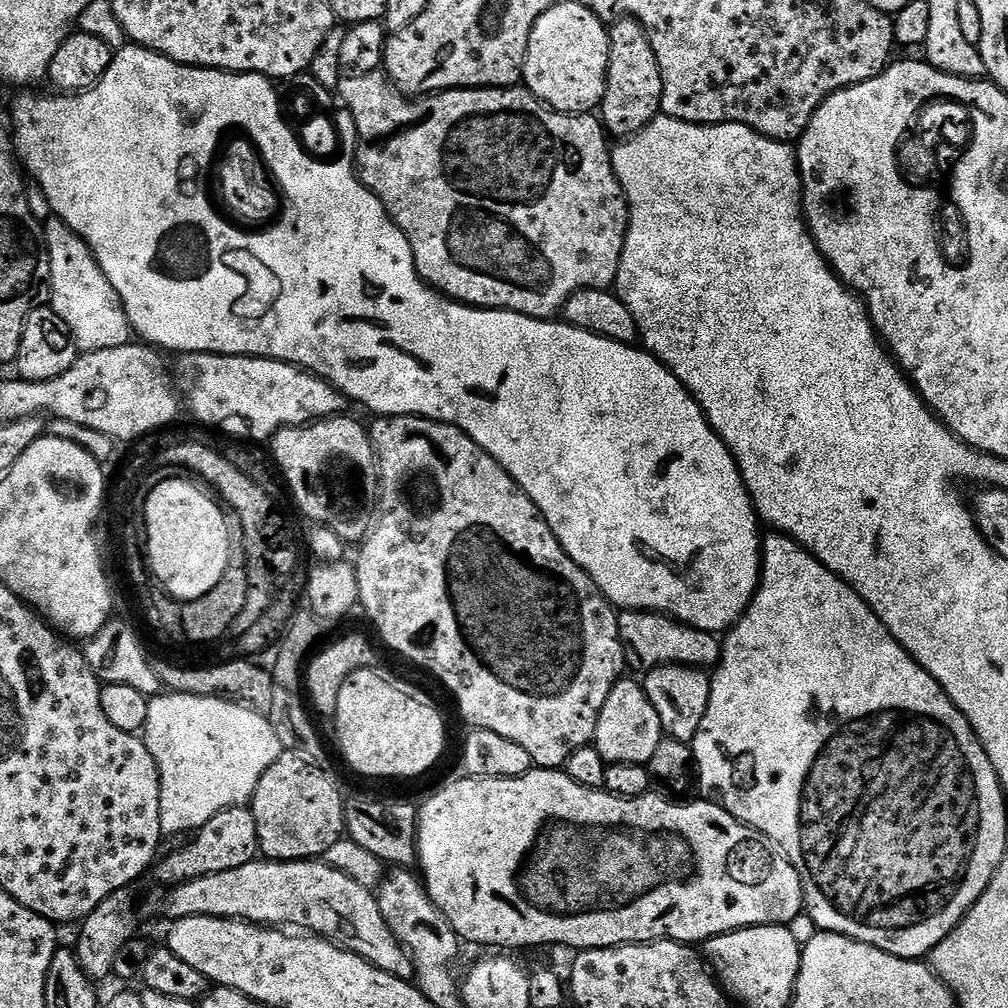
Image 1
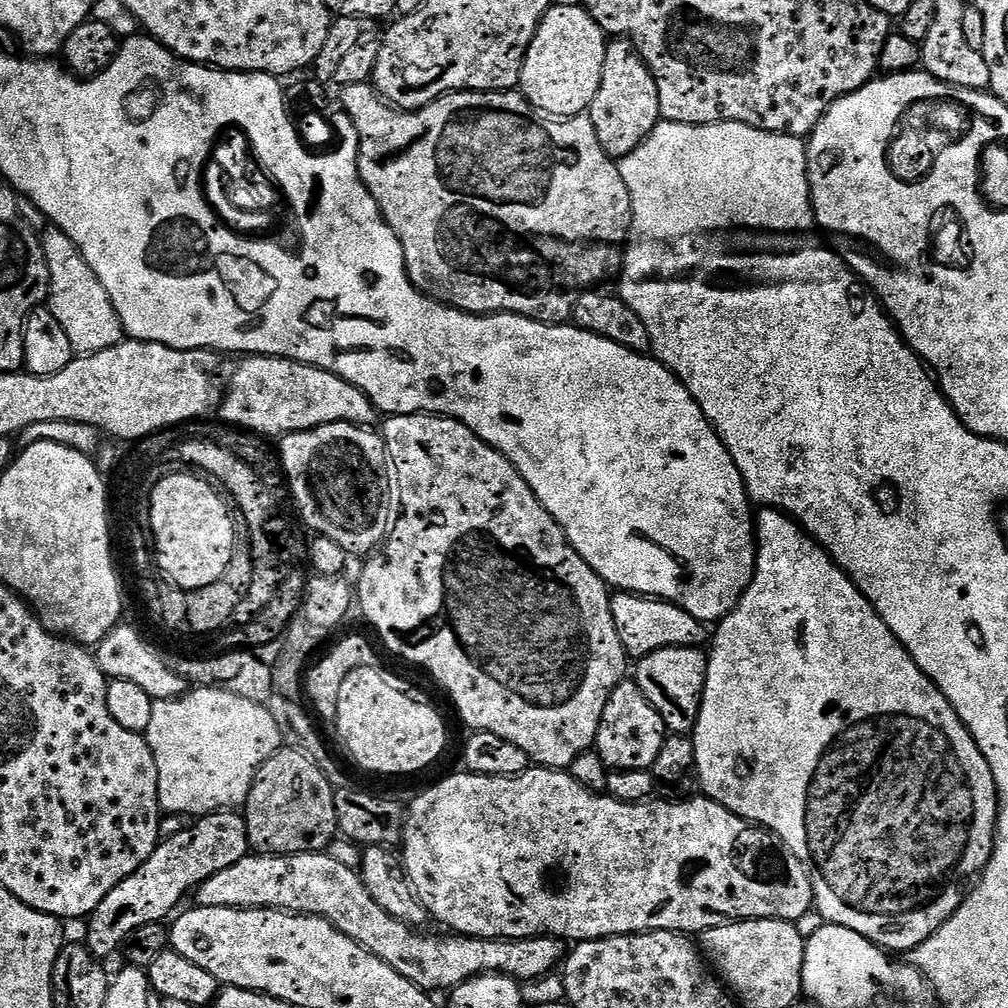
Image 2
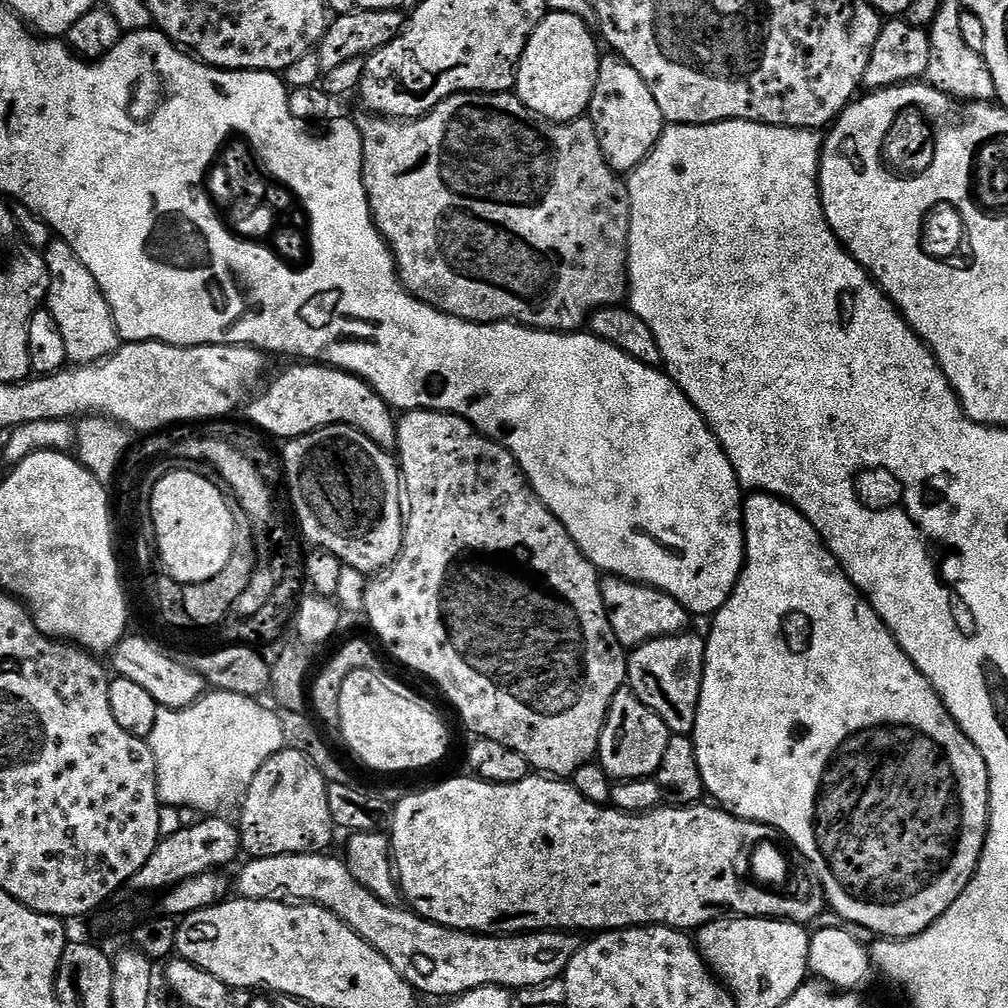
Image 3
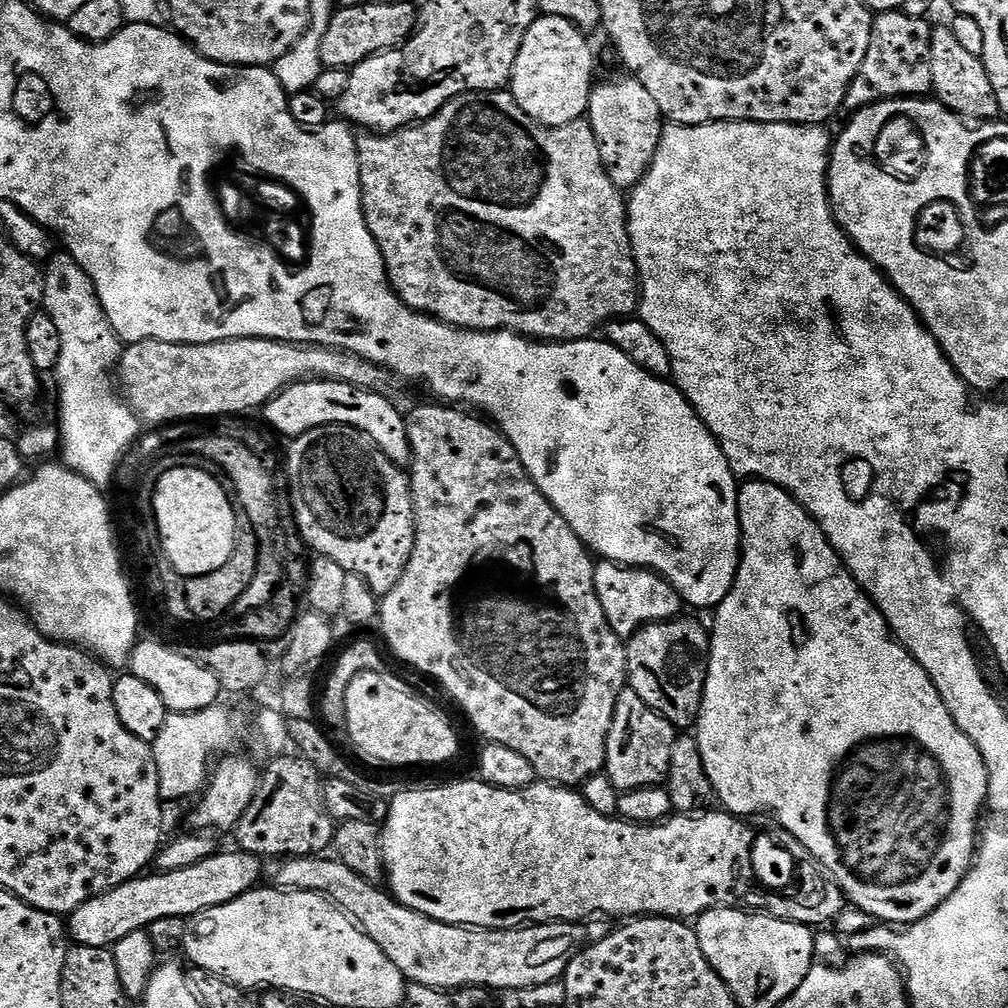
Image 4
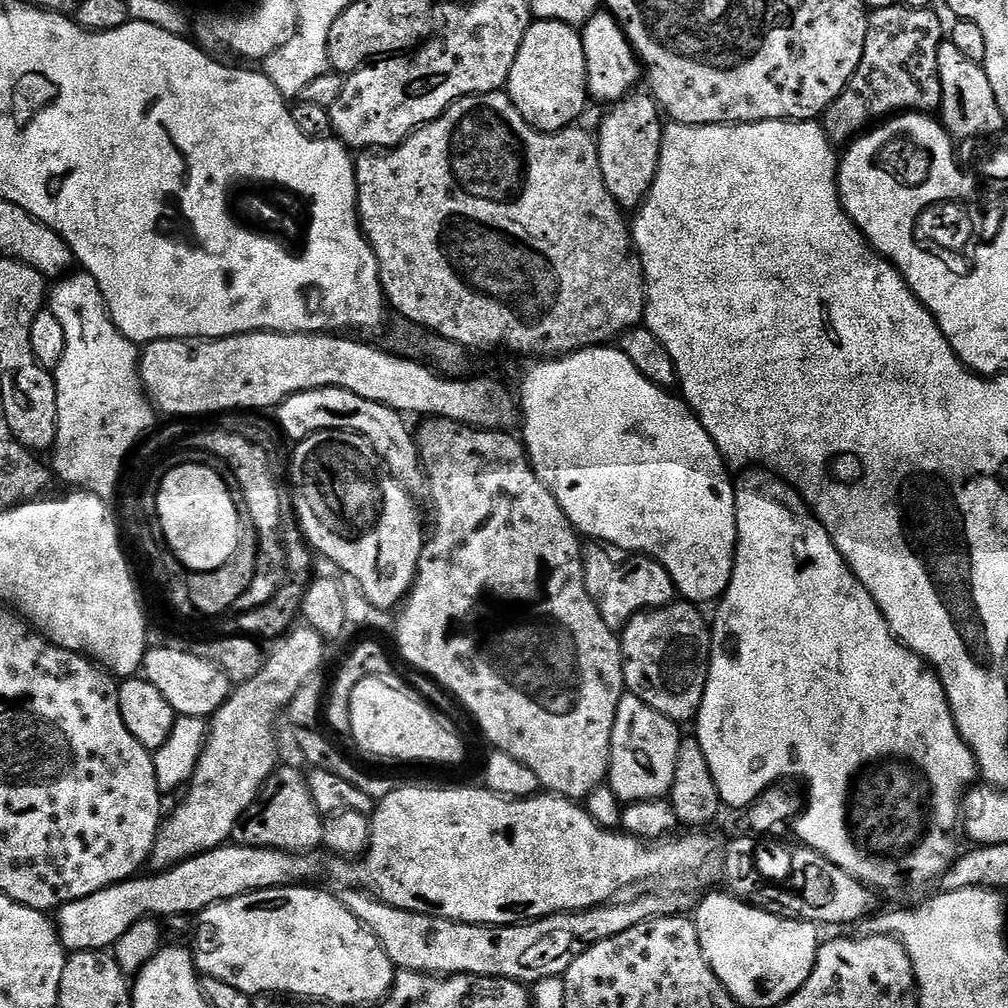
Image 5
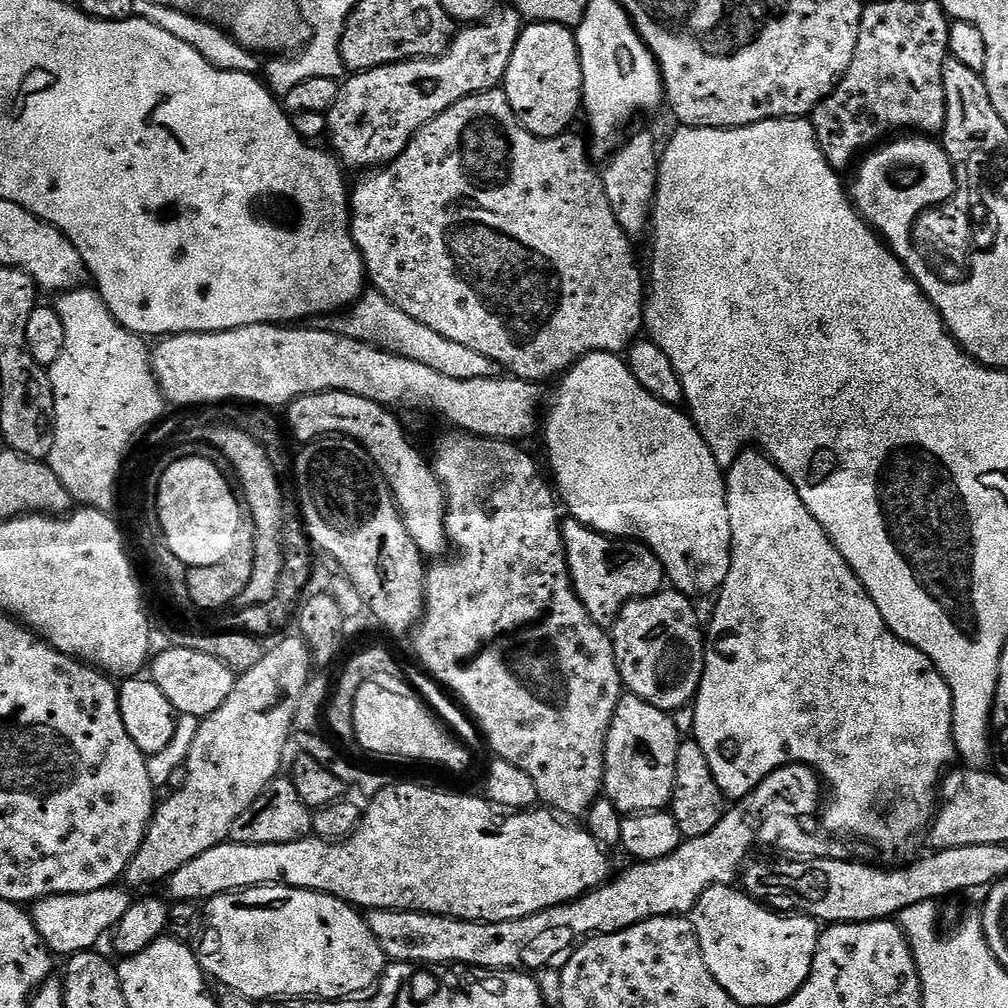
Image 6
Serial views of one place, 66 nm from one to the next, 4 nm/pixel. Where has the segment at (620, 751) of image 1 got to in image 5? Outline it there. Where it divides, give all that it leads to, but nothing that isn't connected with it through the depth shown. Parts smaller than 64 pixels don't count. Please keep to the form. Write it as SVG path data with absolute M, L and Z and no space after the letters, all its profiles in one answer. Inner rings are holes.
M626 694L618 702L614 730L610 742L610 766L607 785L624 804L639 800L662 800L671 793L674 766L678 762L678 746L682 739L681 725L658 714L642 698Z

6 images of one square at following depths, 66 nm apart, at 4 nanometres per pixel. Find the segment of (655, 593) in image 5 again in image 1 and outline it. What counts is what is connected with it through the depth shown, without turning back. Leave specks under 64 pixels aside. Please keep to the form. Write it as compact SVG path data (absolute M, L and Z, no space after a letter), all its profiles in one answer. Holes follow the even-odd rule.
M621 611L618 615L618 630L627 659L631 663L633 660L641 664L644 670L663 664L691 664L694 668L712 670L720 663L722 640L717 633L692 628L662 612Z

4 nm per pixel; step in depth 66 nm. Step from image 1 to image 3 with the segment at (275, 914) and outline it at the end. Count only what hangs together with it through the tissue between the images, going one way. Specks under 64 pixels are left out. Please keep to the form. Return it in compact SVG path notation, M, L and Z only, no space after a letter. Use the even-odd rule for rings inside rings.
M298 854L297 856L261 856L249 859L249 864L240 872L240 877L234 880L236 888L245 900L278 900L281 897L292 902L306 904L318 904L320 907L330 910L342 923L350 925L356 933L398 974L402 974L404 981L417 993L428 996L444 996L443 998L455 998L464 992L486 986L498 986L509 990L538 987L557 978L563 977L570 958L580 949L582 940L579 935L568 930L549 930L547 932L525 932L523 934L477 934L475 932L457 932L454 928L443 928L441 924L435 924L433 920L425 920L423 916L417 916L415 912L404 906L396 904L384 904L354 874L350 874L348 865L343 859L332 857L332 854Z

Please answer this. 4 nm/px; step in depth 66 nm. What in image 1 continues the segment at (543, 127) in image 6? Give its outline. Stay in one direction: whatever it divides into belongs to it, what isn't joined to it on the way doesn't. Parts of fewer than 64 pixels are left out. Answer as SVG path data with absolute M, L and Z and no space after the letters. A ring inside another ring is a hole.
M558 2L538 18L524 59L523 83L553 112L588 114L599 109L606 90L610 42L605 21L579 2Z

